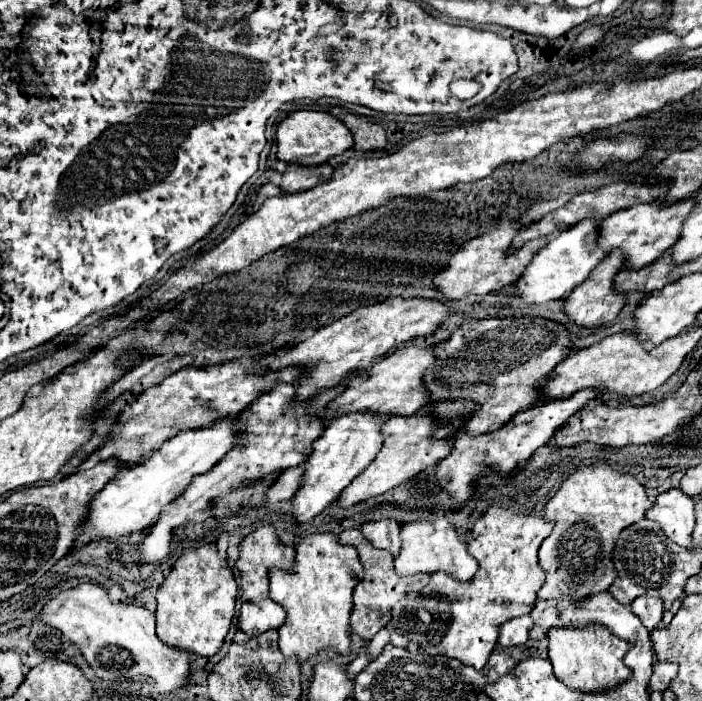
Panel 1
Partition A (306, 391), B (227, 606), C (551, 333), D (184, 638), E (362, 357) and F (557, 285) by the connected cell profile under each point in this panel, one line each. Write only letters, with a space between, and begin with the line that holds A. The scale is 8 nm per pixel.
A E
B D
C
F

